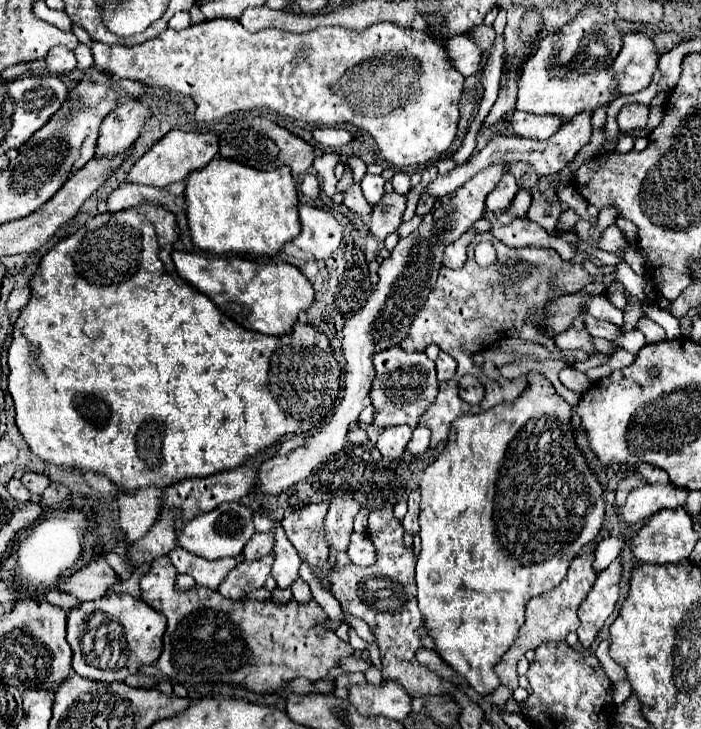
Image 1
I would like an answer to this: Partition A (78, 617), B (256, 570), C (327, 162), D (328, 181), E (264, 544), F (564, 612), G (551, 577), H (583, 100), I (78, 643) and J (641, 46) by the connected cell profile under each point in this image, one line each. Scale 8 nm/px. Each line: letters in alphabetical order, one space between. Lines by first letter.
A I
B
C D
E
F
G
H
J

